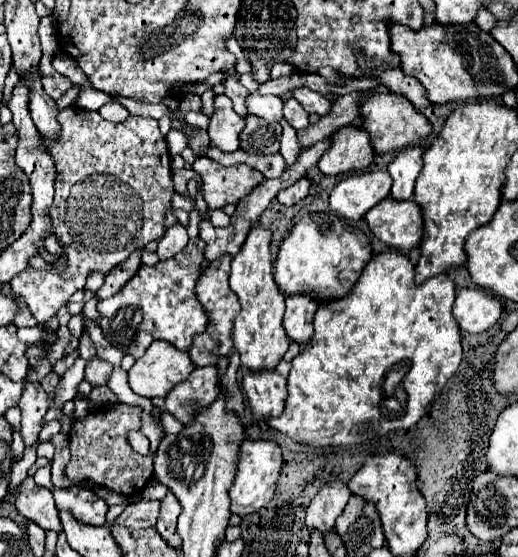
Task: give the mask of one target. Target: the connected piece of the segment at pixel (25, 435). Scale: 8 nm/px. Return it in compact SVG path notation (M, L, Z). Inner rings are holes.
M26 382L18 408L22 410L22 440L26 446L34 446L38 442L38 432L42 430L44 414L50 408L50 398L38 382Z

